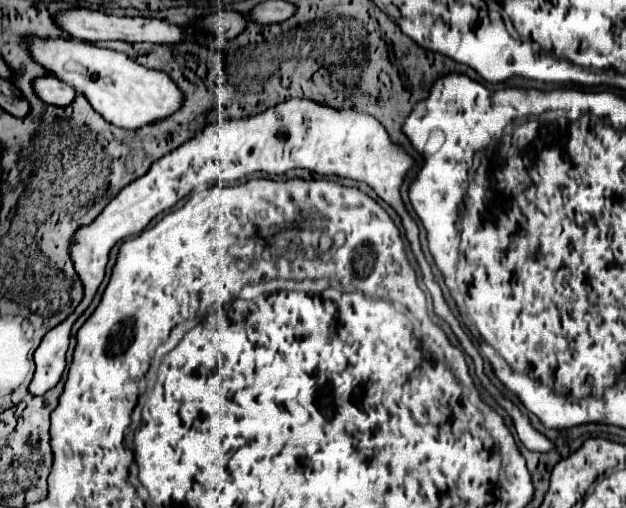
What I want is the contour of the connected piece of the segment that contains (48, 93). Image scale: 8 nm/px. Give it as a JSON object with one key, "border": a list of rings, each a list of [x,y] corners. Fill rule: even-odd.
{"border":[[[35,77],[33,81],[33,91],[37,93],[39,99],[43,99],[45,103],[57,105],[57,107],[65,107],[73,101],[75,91],[71,89],[71,85],[63,85],[63,81],[57,81],[57,77]]]}

